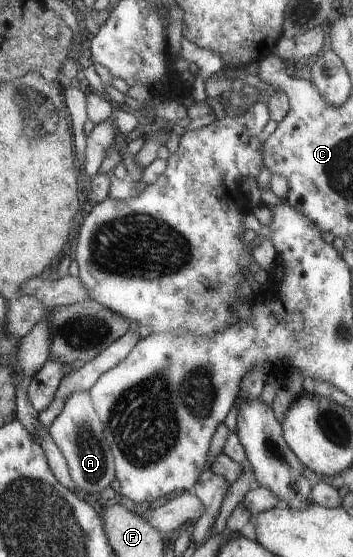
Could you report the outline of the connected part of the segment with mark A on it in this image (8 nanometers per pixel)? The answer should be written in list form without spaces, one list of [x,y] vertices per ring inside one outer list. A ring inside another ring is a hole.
[[[89,390],[73,391],[64,400],[60,413],[47,427],[59,452],[64,456],[69,476],[78,487],[81,495],[93,497],[98,501],[98,493],[115,478],[113,455],[104,439],[103,425],[95,412]]]

